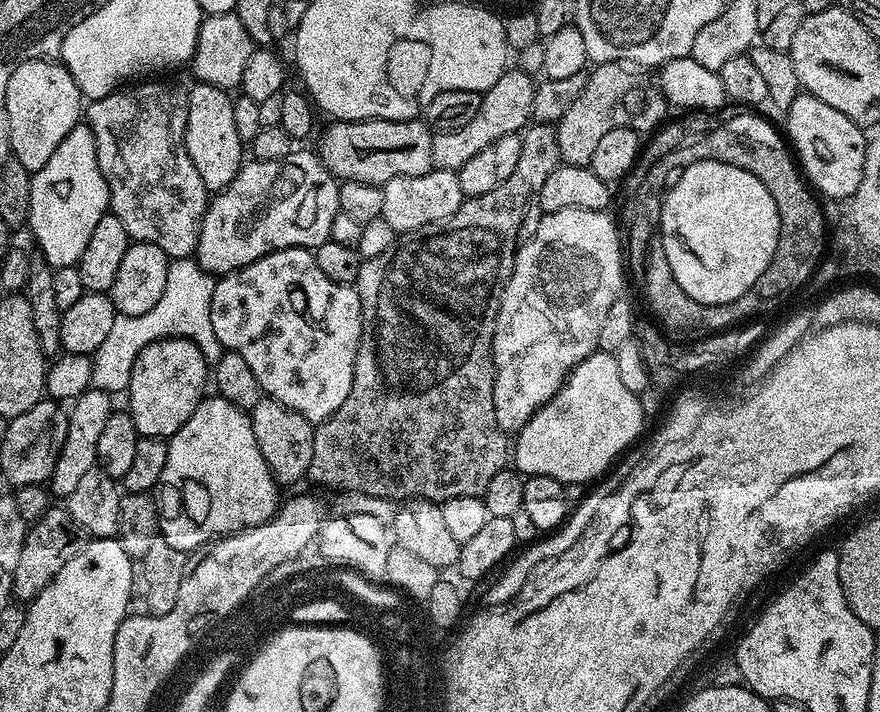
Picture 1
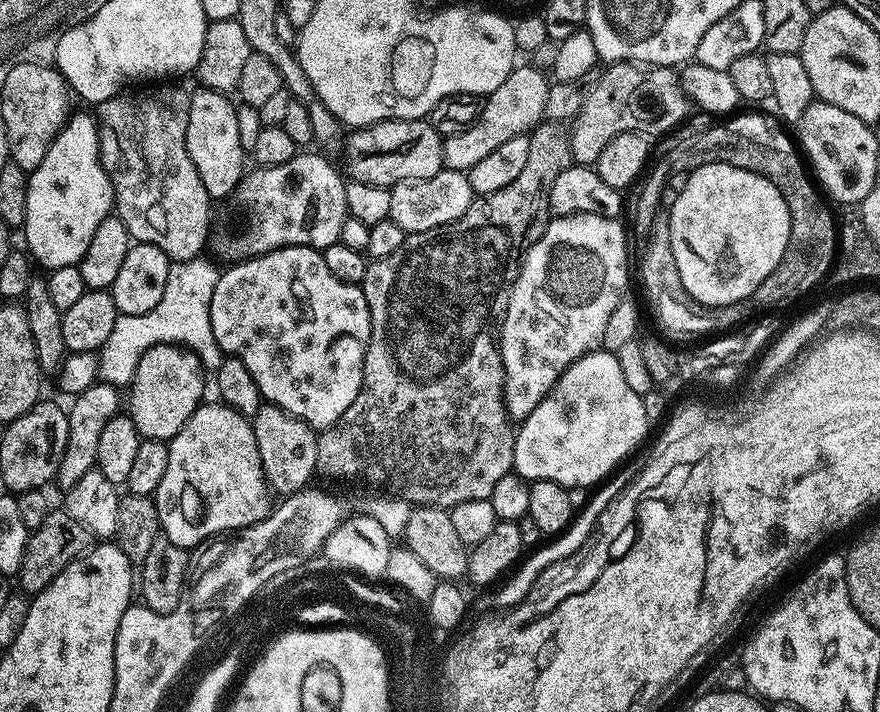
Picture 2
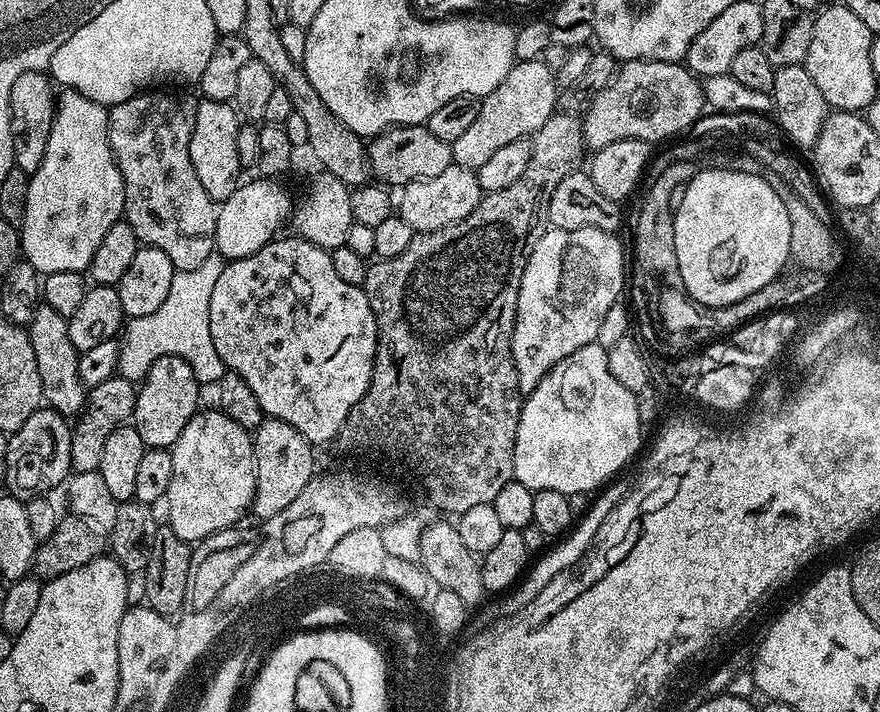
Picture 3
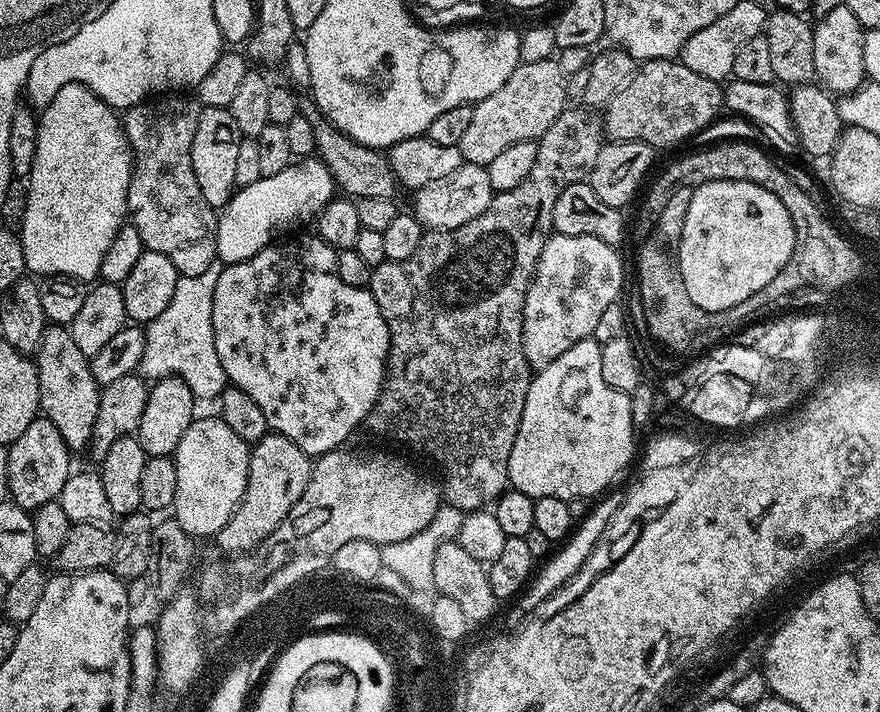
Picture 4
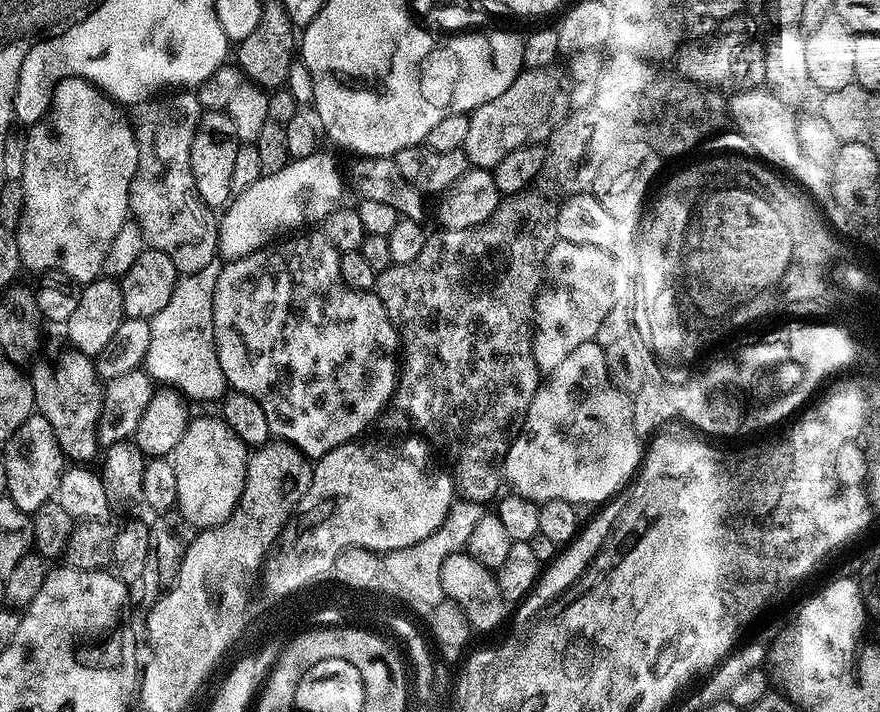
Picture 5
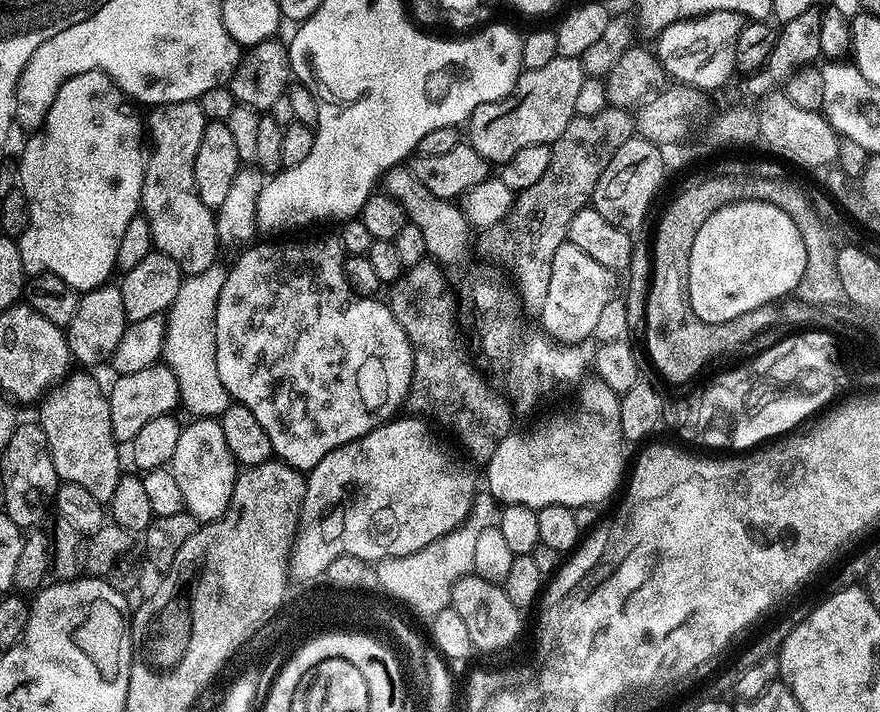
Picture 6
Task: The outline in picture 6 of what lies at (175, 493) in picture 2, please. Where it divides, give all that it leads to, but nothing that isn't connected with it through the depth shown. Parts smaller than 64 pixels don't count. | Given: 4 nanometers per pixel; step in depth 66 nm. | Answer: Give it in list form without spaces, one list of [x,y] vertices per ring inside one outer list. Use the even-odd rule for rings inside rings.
[[[196,418],[193,424],[185,423],[180,430],[178,446],[174,449],[172,463],[170,465],[178,486],[182,489],[184,506],[191,516],[200,522],[219,520],[228,511],[228,504],[232,501],[232,491],[236,485],[238,465],[232,456],[232,447],[228,444],[226,434],[222,434],[222,426],[216,418]]]

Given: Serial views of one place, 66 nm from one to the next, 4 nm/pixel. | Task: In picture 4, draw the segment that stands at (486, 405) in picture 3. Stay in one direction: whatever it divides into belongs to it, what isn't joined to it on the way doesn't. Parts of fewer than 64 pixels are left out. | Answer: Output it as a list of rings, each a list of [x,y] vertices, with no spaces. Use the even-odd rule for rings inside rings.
[[[565,107],[564,112],[558,114],[558,118],[554,118],[550,130],[546,130],[546,134],[540,136],[536,146],[536,161],[534,167],[530,169],[530,174],[526,174],[526,178],[522,178],[522,182],[518,182],[514,190],[495,193],[490,206],[486,206],[486,210],[478,214],[478,218],[470,218],[470,222],[457,228],[425,231],[421,244],[414,254],[410,255],[410,258],[402,261],[385,260],[388,268],[383,268],[381,264],[375,265],[380,272],[374,267],[371,269],[371,273],[376,275],[376,292],[372,297],[374,302],[380,300],[378,310],[382,310],[382,318],[388,327],[388,358],[384,387],[380,389],[380,396],[376,399],[372,413],[367,418],[367,427],[372,427],[376,432],[404,432],[406,439],[413,440],[440,467],[441,477],[439,476],[439,479],[442,481],[443,499],[461,510],[469,512],[483,509],[495,502],[509,487],[510,450],[514,450],[514,438],[518,434],[518,426],[522,422],[522,410],[526,406],[528,383],[534,375],[524,353],[524,303],[528,285],[532,283],[532,275],[536,272],[536,264],[540,260],[544,243],[553,231],[552,215],[554,214],[554,202],[558,202],[558,194],[562,194],[566,186],[581,183],[598,159],[598,150],[602,143],[602,120],[595,111],[589,111],[587,112],[584,108]]]

